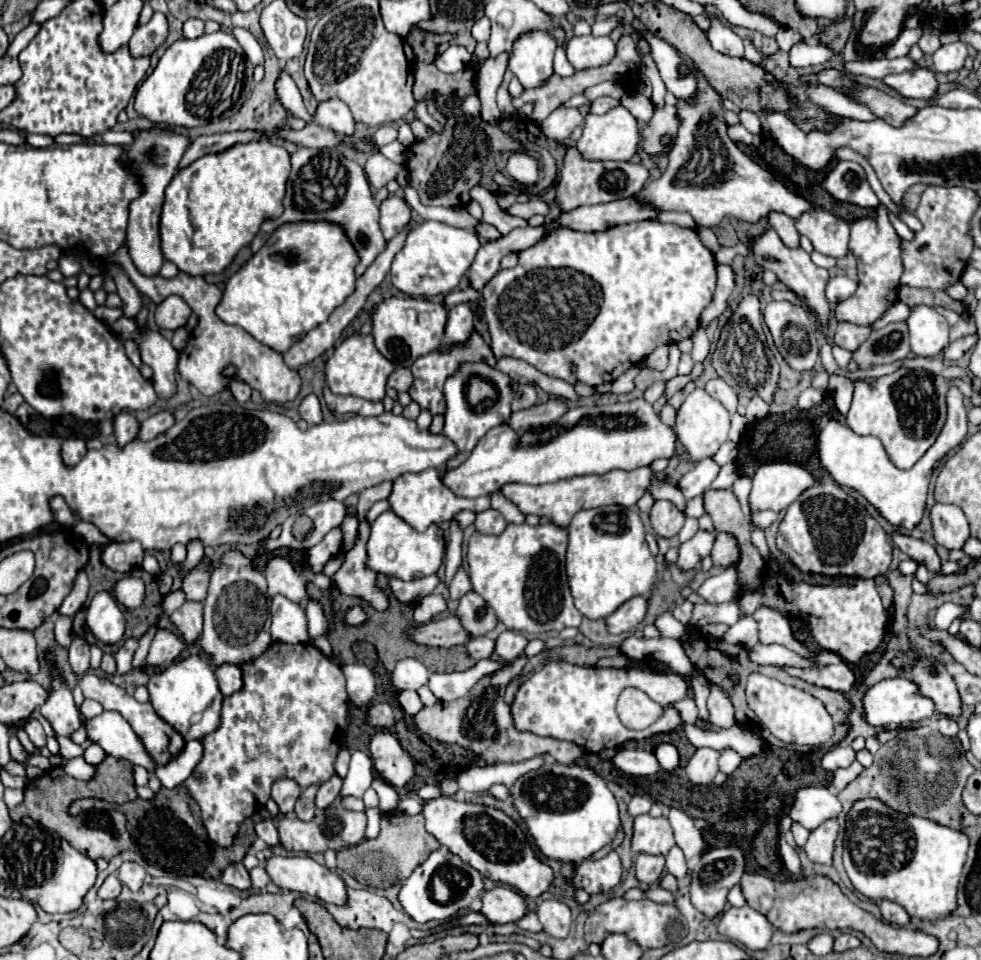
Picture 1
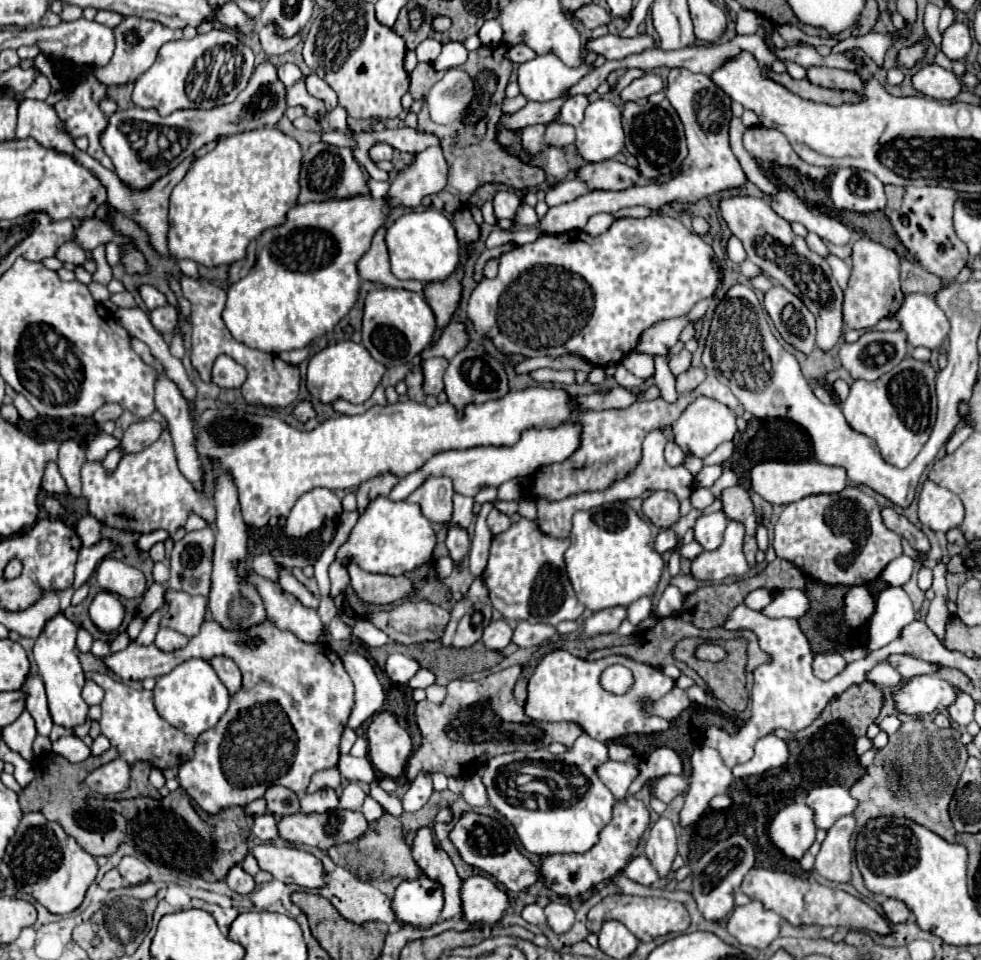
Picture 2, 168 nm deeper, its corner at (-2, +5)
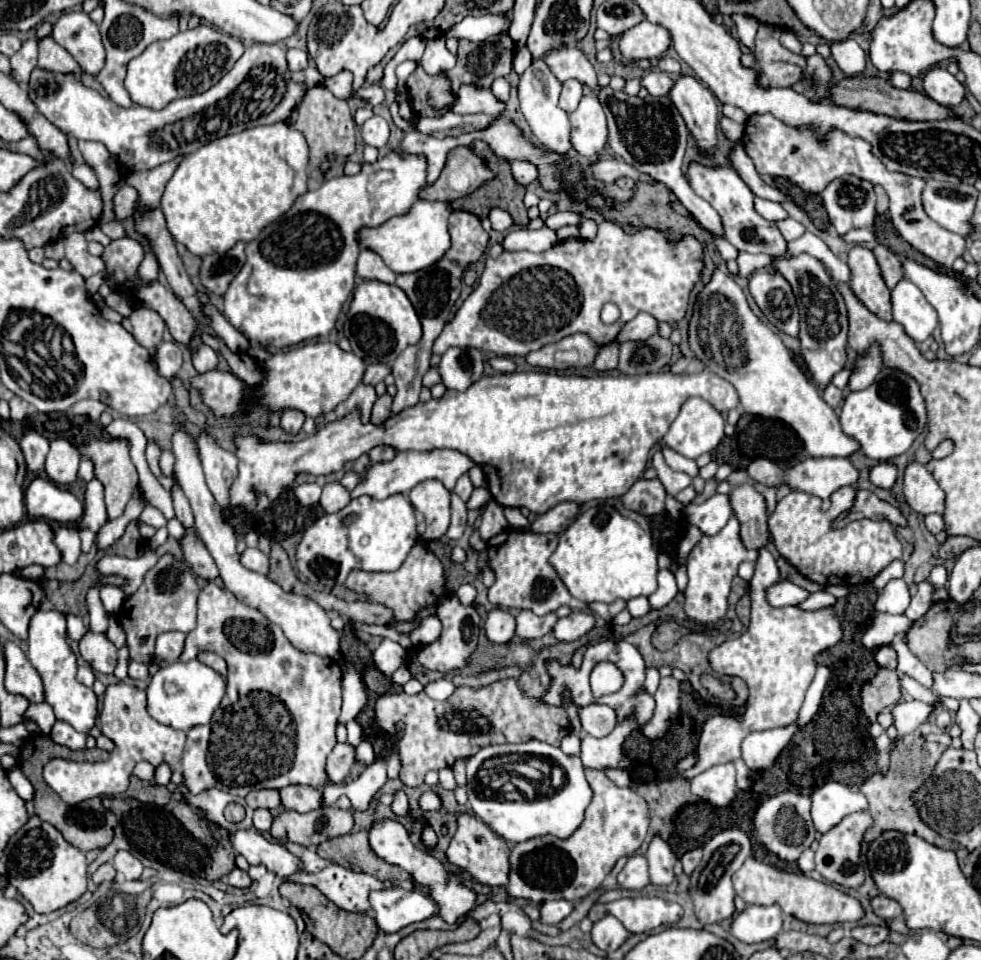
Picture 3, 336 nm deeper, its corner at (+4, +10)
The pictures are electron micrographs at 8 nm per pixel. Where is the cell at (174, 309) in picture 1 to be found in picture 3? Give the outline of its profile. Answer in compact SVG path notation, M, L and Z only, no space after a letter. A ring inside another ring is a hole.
M138 306L132 314L130 314L130 322L134 326L134 338L148 350L156 348L162 342L162 334L166 330L164 320L160 318L160 314L156 310Z

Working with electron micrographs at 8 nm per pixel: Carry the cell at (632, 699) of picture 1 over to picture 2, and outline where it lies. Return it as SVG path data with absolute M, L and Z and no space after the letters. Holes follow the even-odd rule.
M674 687L672 691L668 691L668 693L656 703L656 714L654 713L653 703L646 703L646 711L648 711L650 715L660 716L670 721L670 719L678 717L688 705L690 705L690 699L688 699L686 691L680 689L680 687Z

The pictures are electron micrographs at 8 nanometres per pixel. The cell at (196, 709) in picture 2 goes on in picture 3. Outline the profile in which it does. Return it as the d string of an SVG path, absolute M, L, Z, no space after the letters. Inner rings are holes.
M200 660L190 662L172 662L162 666L150 680L148 688L148 712L160 724L172 726L176 730L190 730L200 724L210 724L214 710L220 706L220 700L226 692L226 680L202 664Z

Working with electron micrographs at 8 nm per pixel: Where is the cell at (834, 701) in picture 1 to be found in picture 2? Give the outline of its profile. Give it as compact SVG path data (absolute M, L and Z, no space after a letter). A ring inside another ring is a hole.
M864 681L860 685L852 685L842 695L838 695L838 699L832 701L824 711L824 719L826 723L842 721L854 731L856 737L864 737L868 727L880 715L882 703L882 689L870 681Z

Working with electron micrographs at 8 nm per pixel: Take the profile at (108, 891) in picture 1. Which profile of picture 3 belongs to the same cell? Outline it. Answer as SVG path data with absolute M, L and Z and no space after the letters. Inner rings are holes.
M106 862L106 864L102 864L94 874L92 874L92 882L94 884L102 884L102 882L112 882L114 880L114 874L116 874L116 870L114 870L114 866L110 864L110 862Z

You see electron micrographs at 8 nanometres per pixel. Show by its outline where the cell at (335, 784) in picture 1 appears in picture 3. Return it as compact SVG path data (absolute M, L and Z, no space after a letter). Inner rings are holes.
M286 786L280 790L280 798L286 810L296 812L310 812L324 806L322 792L312 786Z

